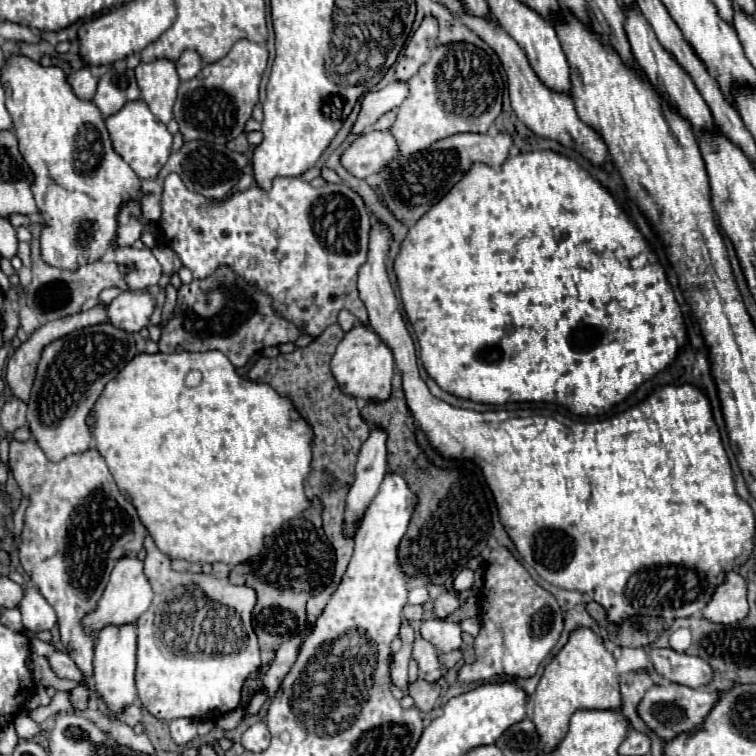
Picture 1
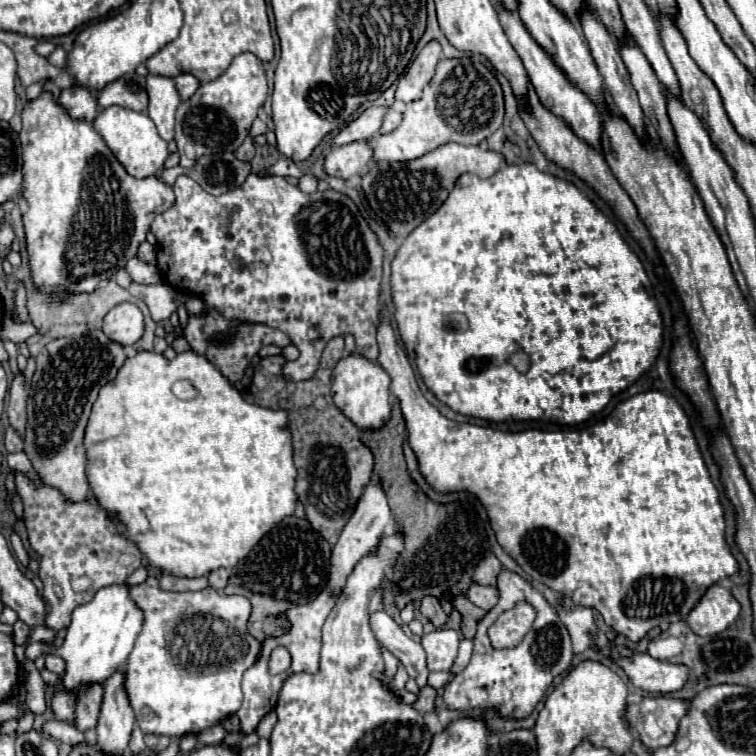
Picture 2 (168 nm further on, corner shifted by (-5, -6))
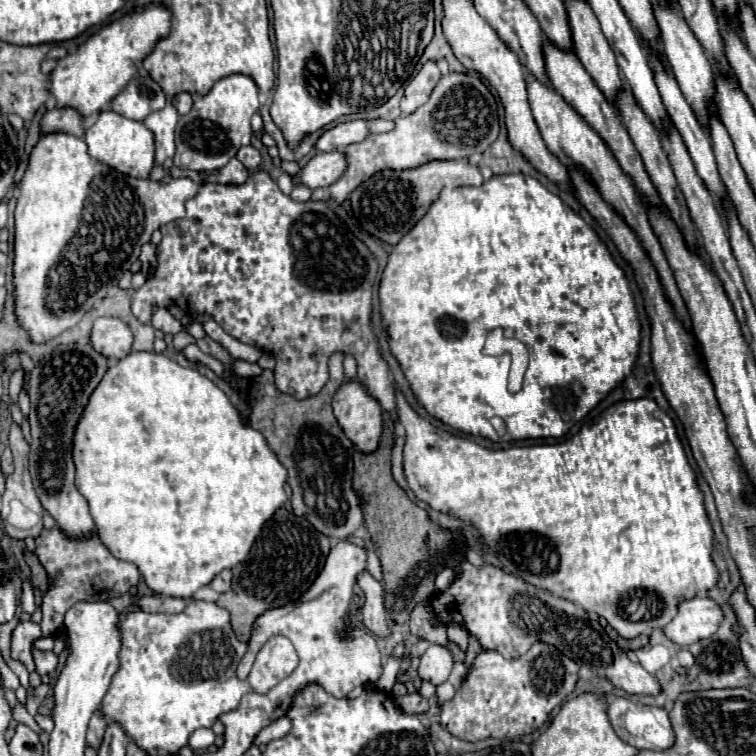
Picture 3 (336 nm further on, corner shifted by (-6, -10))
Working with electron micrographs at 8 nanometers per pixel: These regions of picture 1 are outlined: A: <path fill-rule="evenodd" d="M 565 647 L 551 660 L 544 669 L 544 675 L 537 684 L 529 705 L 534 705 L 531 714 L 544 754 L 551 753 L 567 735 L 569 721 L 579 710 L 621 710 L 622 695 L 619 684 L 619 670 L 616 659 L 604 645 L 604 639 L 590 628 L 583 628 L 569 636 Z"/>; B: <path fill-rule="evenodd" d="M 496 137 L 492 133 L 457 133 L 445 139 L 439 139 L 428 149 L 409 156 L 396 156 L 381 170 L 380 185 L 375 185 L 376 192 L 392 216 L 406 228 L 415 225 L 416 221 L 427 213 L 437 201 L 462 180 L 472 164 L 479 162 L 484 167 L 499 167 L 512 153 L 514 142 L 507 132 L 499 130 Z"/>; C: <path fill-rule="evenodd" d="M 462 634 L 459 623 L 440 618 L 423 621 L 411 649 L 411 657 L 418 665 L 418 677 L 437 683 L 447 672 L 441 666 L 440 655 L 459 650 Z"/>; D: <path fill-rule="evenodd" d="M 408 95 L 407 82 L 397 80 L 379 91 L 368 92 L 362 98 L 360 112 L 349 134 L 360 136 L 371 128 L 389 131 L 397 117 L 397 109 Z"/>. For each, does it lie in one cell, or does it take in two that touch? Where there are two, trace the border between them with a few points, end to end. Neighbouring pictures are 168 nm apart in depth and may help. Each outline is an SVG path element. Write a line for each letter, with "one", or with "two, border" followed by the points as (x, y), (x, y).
A: one
B: one
C: two, border (418, 635), (427, 640), (440, 654)
D: two, border (396, 109), (384, 112), (373, 123), (373, 127)

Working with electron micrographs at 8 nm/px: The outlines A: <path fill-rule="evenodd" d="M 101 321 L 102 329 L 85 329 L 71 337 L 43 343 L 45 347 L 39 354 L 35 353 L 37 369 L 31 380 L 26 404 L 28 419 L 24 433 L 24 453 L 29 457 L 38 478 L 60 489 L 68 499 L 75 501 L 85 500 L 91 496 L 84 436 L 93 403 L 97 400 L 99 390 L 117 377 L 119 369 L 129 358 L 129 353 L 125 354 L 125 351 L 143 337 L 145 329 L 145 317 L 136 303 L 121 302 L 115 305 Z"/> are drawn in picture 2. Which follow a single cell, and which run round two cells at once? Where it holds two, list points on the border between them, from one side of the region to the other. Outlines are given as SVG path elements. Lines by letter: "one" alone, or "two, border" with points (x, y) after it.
A: two, border (101, 330), (111, 339), (122, 343), (127, 348)

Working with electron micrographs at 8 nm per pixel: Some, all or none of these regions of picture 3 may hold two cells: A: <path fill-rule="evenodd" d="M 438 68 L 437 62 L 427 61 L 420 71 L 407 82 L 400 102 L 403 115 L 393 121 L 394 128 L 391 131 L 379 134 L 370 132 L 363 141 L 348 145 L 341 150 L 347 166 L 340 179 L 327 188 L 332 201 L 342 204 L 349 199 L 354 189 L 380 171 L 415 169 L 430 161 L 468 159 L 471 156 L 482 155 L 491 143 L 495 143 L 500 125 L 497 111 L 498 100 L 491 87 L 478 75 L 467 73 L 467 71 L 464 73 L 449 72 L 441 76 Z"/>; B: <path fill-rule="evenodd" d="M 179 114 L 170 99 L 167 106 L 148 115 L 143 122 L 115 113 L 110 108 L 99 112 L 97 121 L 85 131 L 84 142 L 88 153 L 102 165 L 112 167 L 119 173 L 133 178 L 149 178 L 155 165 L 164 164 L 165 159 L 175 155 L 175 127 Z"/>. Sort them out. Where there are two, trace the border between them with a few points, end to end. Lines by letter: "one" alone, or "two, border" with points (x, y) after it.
A: two, border (441, 76), (427, 100), (410, 114), (402, 115)
B: two, border (143, 122), (153, 135), (153, 159), (155, 164)

